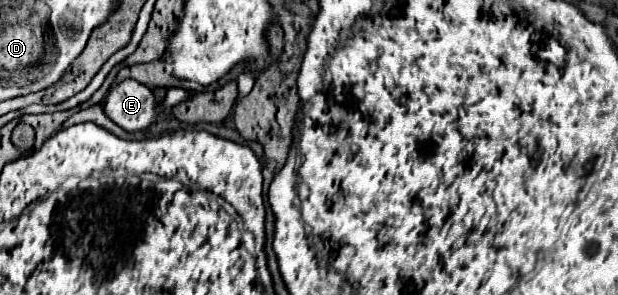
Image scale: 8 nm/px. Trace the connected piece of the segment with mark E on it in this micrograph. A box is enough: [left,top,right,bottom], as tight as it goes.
[103,79,157,131]

